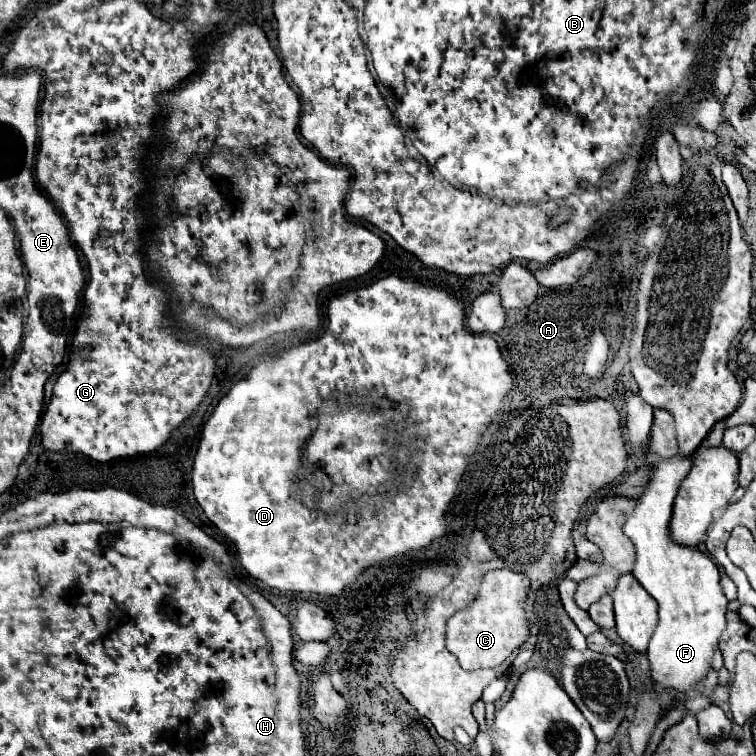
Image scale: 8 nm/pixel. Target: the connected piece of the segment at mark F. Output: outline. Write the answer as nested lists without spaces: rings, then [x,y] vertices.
[[[692,453],[690,457],[662,459],[652,469],[652,479],[638,497],[638,507],[626,519],[624,533],[636,545],[636,565],[632,575],[658,603],[660,621],[648,647],[654,691],[678,693],[682,707],[696,715],[712,705],[712,699],[700,693],[696,683],[712,671],[714,651],[726,629],[724,615],[728,611],[728,599],[722,593],[716,563],[698,549],[676,545],[668,535],[672,503],[682,479],[694,463],[694,457],[696,455]]]

